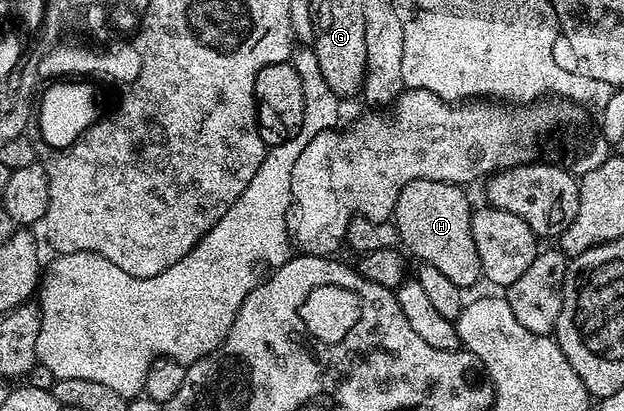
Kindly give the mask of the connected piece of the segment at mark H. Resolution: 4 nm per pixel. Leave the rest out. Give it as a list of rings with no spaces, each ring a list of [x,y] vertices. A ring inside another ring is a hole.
[[[413,181],[398,196],[392,218],[399,242],[422,257],[418,259],[425,264],[452,279],[463,291],[469,290],[469,285],[476,284],[482,277],[480,251],[476,251],[476,239],[472,239],[472,204],[465,191],[462,185],[450,185],[446,181]]]

